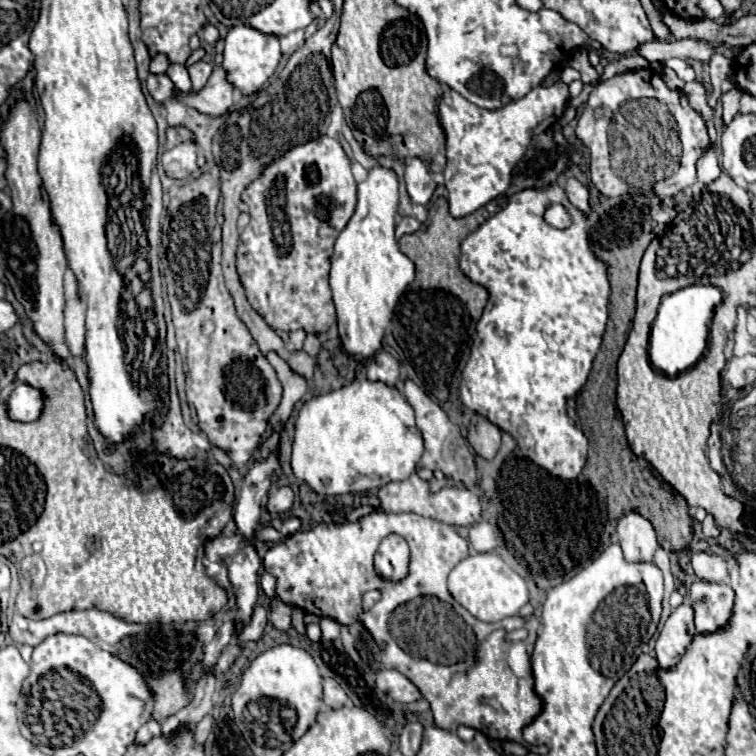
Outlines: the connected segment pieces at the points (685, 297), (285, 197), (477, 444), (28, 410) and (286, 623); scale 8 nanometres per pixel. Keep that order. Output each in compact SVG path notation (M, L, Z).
M693 284L661 298L657 322L651 328L649 340L649 358L657 370L667 376L675 376L697 364L707 348L709 320L719 302L721 290L717 286L703 284Z
M327 134L309 140L285 152L285 156L269 162L265 172L245 190L241 200L249 206L251 222L241 232L237 246L237 274L245 288L251 308L263 316L273 330L305 330L327 332L335 322L335 306L329 288L329 258L339 232L353 216L357 202L357 184L351 174L349 158L341 144Z
M485 416L471 418L467 440L481 458L493 460L501 446L501 430L489 420L485 420Z
M21 382L11 390L5 404L7 404L9 418L19 422L33 422L41 416L45 408L45 396L39 388Z
M273 596L271 606L269 606L271 624L279 630L287 630L291 626L291 610L293 610L293 606L289 606L283 600L279 600L277 596Z

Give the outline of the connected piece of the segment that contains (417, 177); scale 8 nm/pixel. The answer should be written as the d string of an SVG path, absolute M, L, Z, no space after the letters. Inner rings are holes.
M411 158L405 168L407 192L415 204L427 204L437 188L433 174L429 172L429 164L421 158Z

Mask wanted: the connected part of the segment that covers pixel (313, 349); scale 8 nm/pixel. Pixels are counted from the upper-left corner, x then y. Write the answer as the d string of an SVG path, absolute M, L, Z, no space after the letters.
M307 334L307 338L305 338L305 352L317 360L319 350L321 350L321 340L317 336L313 336L313 334Z

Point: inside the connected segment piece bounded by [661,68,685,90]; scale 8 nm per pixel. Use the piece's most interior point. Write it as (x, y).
(673, 81)

